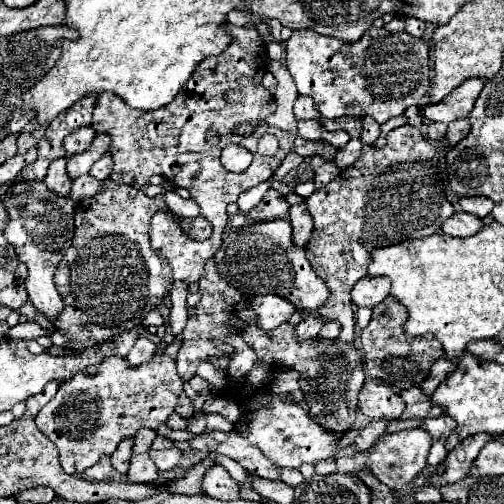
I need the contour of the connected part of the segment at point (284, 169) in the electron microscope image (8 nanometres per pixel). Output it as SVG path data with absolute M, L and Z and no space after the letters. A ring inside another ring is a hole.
M287 154L287 158L285 158L285 160L283 160L283 164L277 168L277 172L275 172L275 174L289 174L289 172L293 172L293 170L301 168L301 166L303 166L303 162L305 162L305 158L301 158L299 154Z

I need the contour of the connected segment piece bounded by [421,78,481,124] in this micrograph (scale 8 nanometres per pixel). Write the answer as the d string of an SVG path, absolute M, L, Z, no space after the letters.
M469 78L461 86L457 86L443 102L437 102L437 108L423 108L421 114L431 122L453 122L459 118L467 118L473 110L473 104L481 92L481 78Z

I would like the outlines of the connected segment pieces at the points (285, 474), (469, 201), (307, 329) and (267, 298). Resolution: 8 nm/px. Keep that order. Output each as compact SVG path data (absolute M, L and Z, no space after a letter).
M283 468L281 470L281 480L295 488L295 486L299 486L303 482L303 474L299 470L293 470L293 468Z
M465 196L465 198L459 198L459 204L461 204L463 212L471 212L479 218L485 218L487 214L491 214L491 210L495 206L489 198L483 198L483 196L471 196L471 198Z
M305 314L303 320L297 324L295 328L295 334L299 340L309 340L309 338L317 338L321 326L323 326L323 318L317 316L317 314Z
M265 294L265 296L255 296L251 302L253 310L257 312L257 324L263 330L273 330L279 324L287 322L293 312L295 306L291 306L291 302L287 302L285 298L279 298L277 294Z

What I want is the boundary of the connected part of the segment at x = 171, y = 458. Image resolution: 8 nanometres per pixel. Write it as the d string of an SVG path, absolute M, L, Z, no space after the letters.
M169 448L169 450L151 450L151 460L157 464L159 470L171 470L175 466L179 466L181 462L181 450L179 448Z

